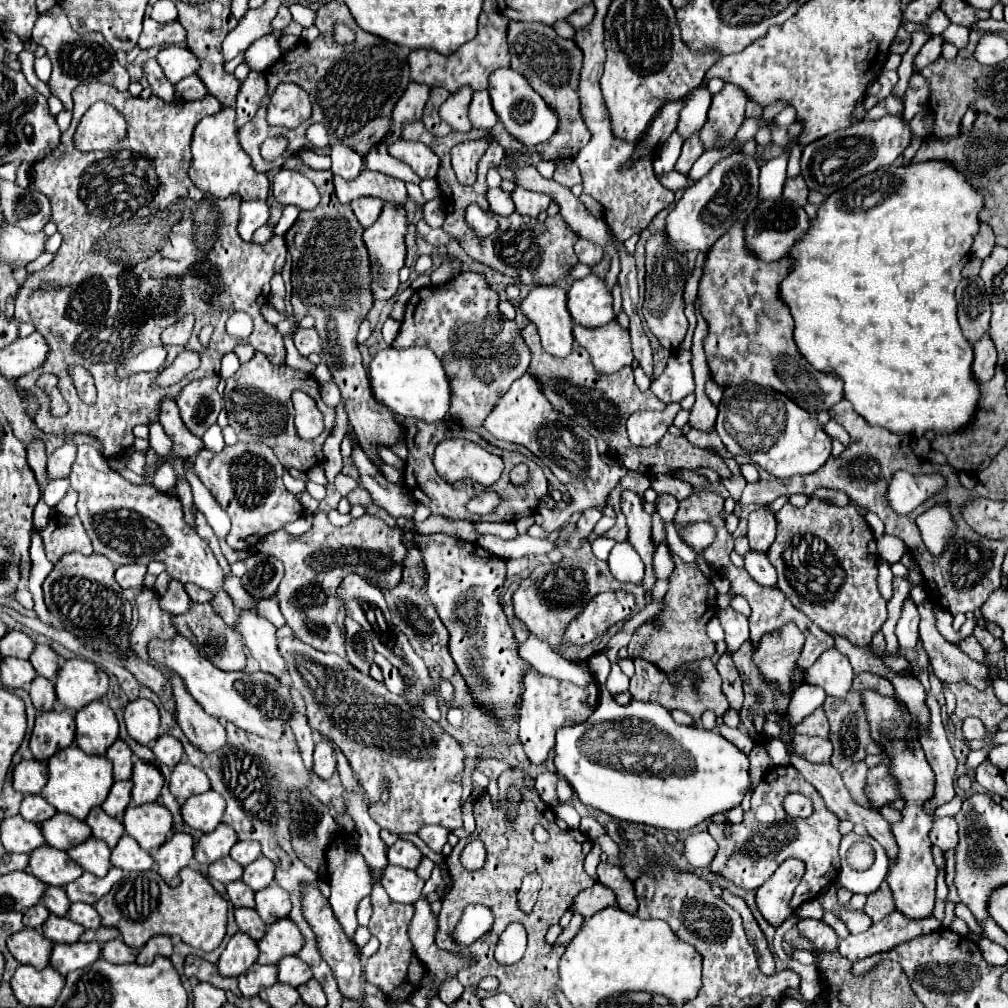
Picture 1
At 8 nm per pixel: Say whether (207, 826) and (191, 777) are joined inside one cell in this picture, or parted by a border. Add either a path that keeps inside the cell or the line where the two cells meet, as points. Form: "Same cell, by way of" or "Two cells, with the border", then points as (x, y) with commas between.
Two cells, with the border (181, 803), (183, 803), (185, 800), (188, 800), (188, 797), (193, 797), (202, 793), (207, 793), (211, 790)

